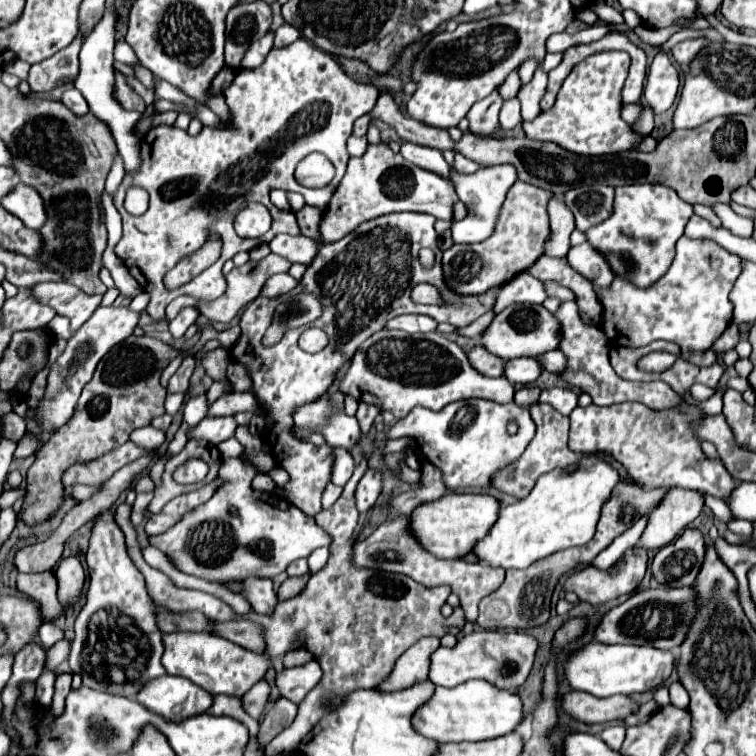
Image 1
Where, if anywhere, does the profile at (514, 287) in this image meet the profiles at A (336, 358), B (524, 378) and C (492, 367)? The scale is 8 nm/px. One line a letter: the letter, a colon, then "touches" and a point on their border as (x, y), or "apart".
A: touches (496, 298)
B: apart
C: apart

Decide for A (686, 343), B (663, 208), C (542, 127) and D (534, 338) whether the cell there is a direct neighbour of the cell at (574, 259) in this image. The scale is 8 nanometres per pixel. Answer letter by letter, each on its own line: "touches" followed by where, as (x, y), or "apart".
A: touches (609, 287)
B: touches (601, 257)
C: apart
D: apart

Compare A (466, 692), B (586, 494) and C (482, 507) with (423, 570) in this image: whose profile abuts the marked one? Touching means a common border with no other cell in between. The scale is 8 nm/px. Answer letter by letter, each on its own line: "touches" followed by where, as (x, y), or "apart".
A: apart
B: touches (491, 566)
C: touches (423, 547)

